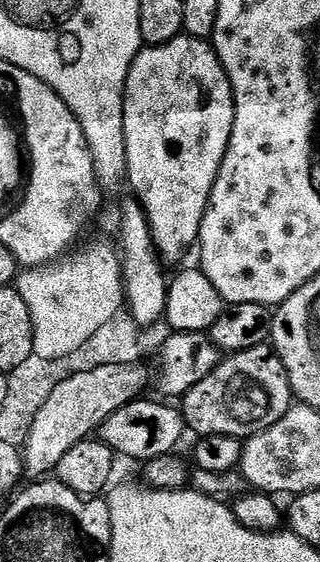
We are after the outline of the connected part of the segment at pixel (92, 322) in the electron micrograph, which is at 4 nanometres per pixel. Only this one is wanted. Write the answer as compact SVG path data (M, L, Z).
M95 246L74 254L54 264L24 269L17 278L19 295L33 320L34 354L46 360L57 360L76 352L125 306L118 253Z

